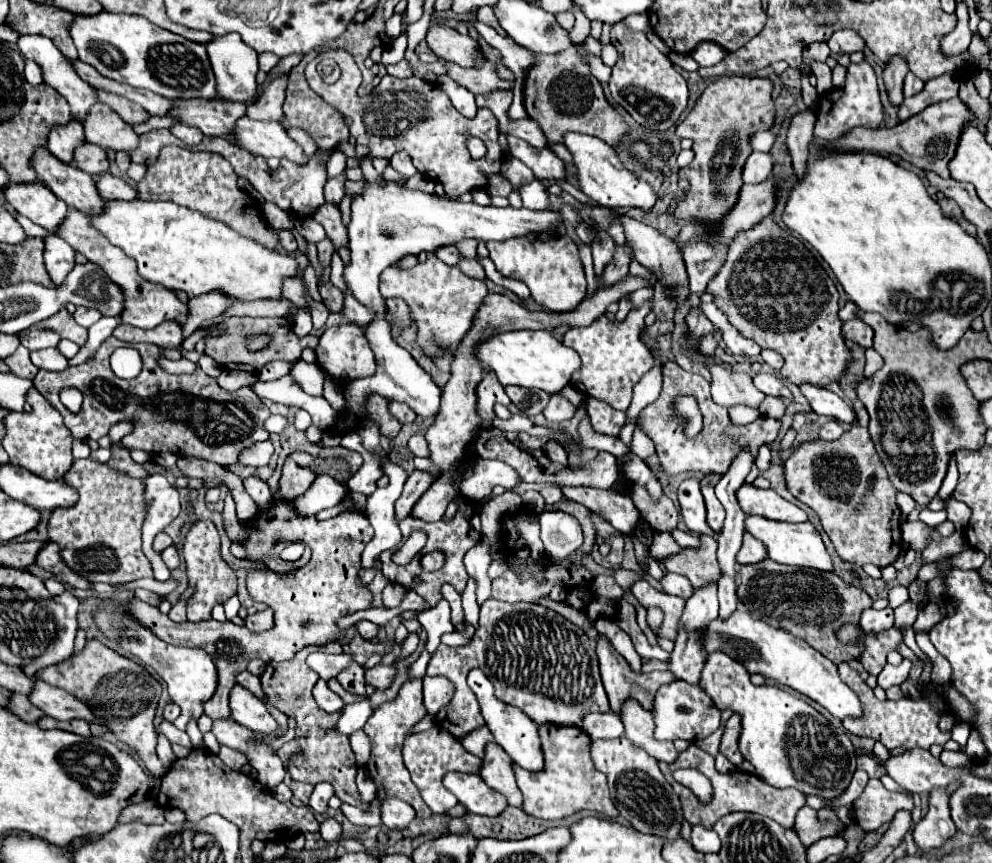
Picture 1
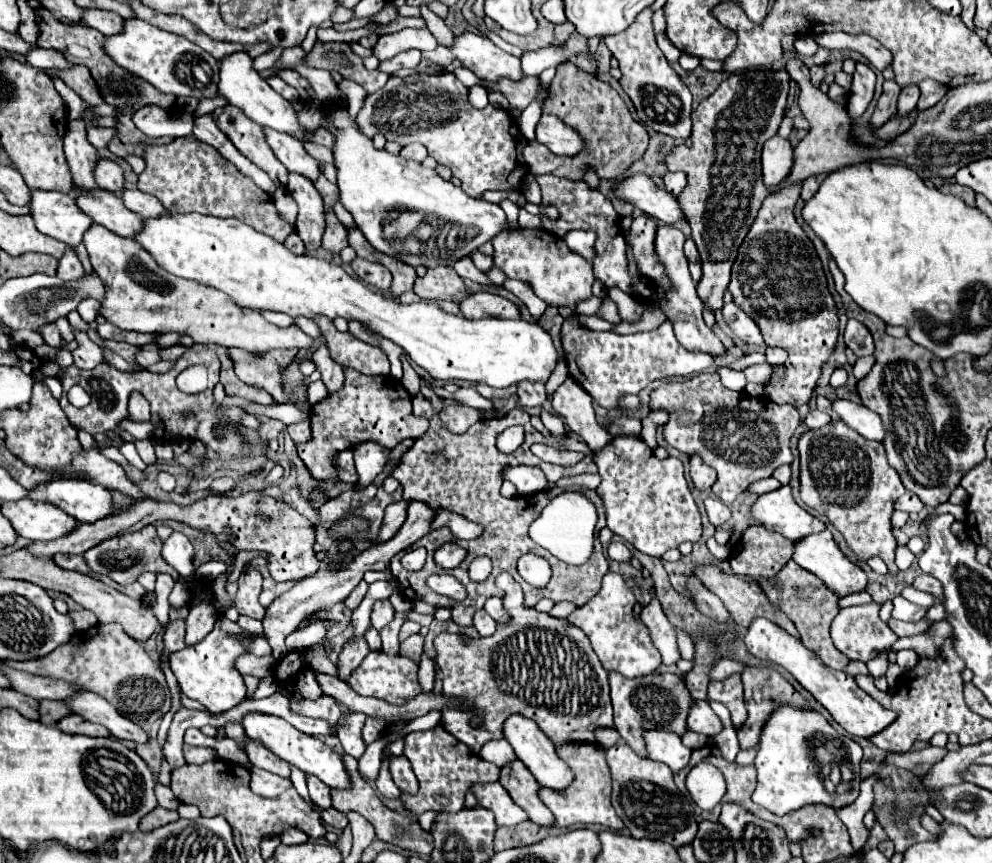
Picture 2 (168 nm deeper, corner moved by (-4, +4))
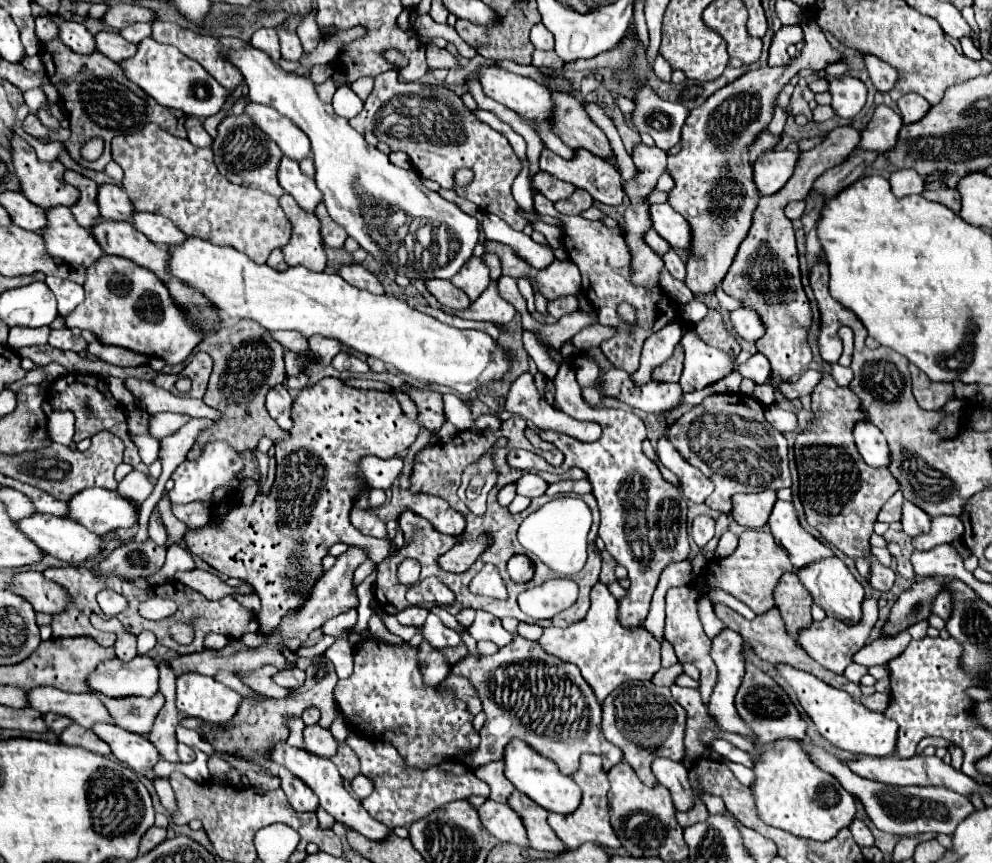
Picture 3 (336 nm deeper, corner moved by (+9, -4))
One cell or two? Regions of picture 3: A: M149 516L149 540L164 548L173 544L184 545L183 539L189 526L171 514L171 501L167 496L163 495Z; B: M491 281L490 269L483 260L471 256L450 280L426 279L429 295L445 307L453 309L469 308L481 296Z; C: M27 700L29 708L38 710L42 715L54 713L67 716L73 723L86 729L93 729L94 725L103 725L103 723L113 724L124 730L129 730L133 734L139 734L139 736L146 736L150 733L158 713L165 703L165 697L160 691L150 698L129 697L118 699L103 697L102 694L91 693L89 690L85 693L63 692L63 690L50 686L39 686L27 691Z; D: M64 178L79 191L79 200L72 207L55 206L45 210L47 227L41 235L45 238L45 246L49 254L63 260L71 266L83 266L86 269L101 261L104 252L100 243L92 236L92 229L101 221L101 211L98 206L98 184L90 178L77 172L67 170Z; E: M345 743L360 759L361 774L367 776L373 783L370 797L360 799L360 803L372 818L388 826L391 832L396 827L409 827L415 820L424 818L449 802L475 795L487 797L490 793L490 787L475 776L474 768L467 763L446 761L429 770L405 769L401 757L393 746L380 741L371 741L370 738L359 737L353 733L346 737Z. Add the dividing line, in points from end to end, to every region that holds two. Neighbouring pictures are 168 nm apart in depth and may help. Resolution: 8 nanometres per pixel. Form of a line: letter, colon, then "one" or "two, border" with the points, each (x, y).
A: two, border (157, 505), (166, 532), (167, 546)
B: two, border (449, 281), (461, 291), (471, 302)
C: two, border (97, 693), (96, 695), (104, 704), (115, 724)
D: two, border (70, 207), (70, 213), (73, 218), (83, 228), (91, 231)
E: one

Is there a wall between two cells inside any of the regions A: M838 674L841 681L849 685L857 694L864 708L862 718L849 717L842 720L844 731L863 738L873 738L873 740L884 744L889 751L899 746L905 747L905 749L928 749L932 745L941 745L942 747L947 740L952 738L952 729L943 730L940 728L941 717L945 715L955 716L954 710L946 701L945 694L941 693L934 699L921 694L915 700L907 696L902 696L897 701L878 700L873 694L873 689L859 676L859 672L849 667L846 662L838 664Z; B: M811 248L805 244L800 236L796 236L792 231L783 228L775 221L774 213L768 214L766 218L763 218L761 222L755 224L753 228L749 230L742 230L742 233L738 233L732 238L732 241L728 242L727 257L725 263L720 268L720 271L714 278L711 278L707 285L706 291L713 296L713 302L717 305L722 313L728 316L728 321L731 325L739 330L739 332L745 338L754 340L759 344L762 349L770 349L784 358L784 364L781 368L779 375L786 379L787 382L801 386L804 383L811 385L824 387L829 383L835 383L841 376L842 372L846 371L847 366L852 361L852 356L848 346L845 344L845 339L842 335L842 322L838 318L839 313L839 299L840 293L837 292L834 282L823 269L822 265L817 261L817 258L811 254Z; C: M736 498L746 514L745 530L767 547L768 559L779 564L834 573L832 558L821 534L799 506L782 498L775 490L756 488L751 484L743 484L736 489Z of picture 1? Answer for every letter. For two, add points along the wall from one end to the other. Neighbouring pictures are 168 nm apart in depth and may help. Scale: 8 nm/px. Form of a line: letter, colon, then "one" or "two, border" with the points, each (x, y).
A: one
B: one
C: two, border (746, 516), (758, 514), (768, 519), (779, 521), (795, 523), (807, 521)

